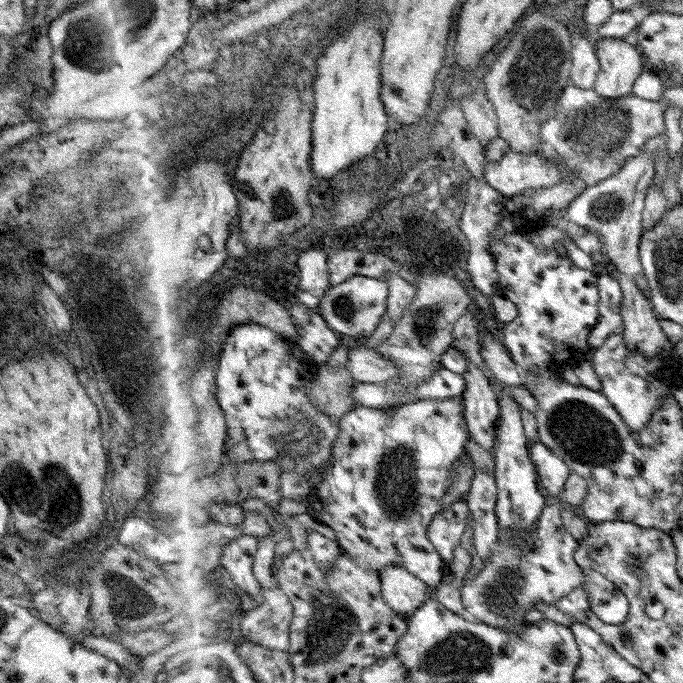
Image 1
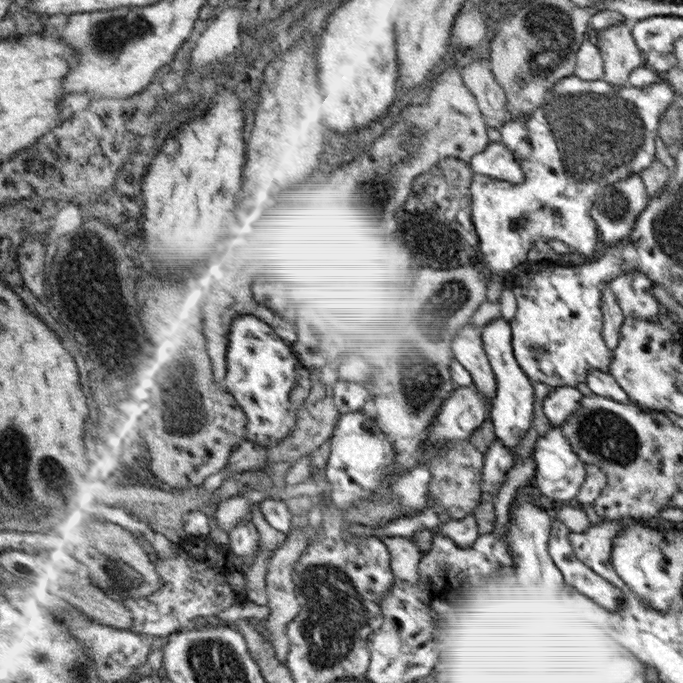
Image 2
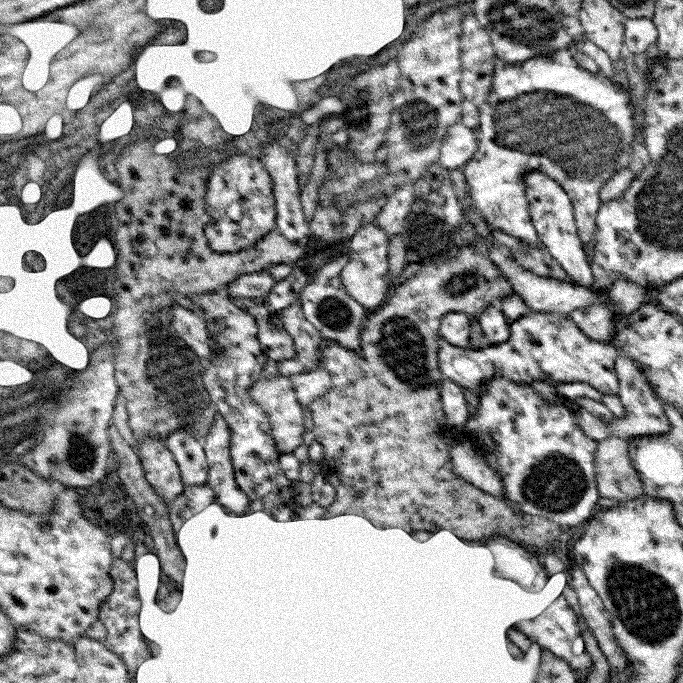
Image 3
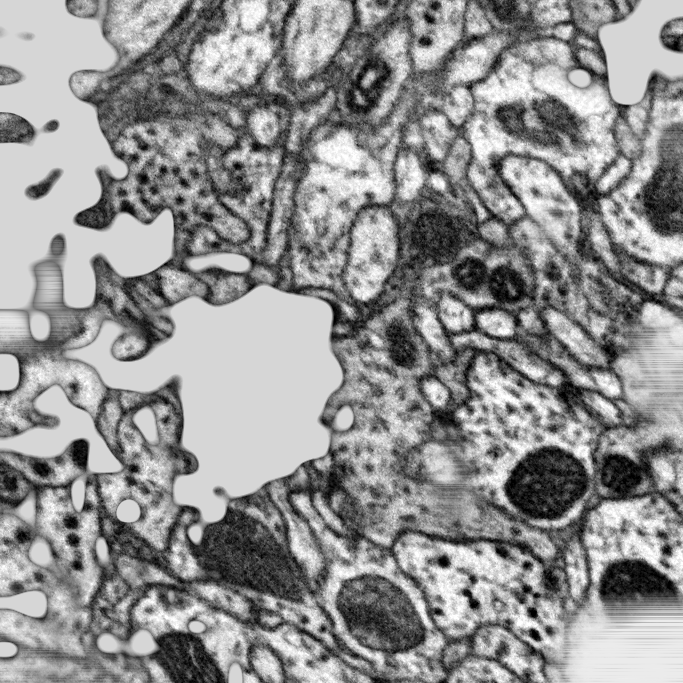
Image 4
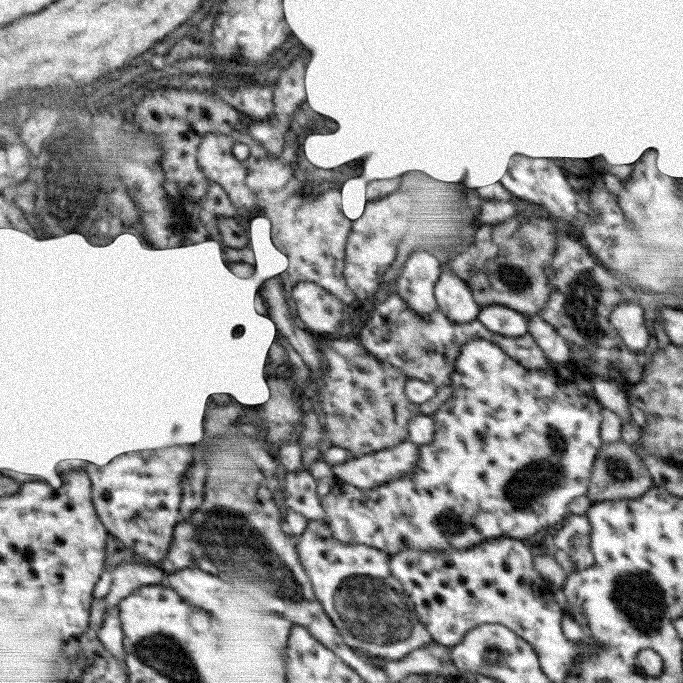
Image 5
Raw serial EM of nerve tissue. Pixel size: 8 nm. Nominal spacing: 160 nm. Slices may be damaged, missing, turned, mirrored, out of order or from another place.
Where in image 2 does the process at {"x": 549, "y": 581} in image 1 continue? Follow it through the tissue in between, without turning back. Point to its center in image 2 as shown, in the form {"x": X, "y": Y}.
{"x": 576, "y": 575}

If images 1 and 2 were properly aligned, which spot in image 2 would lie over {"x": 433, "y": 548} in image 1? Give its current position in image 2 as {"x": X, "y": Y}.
{"x": 439, "y": 547}

